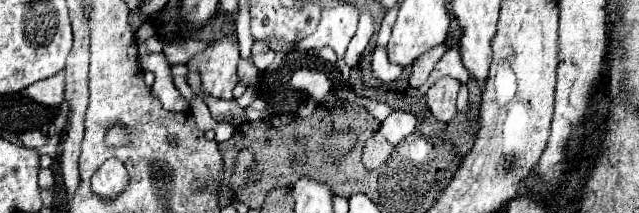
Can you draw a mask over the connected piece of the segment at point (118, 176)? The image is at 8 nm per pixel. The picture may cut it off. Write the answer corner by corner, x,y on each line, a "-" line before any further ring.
109,159
93,175
91,189
99,197
117,197
117,193
123,191
123,187
125,187
127,181
129,181
129,177
125,173
123,163
117,161
117,159

